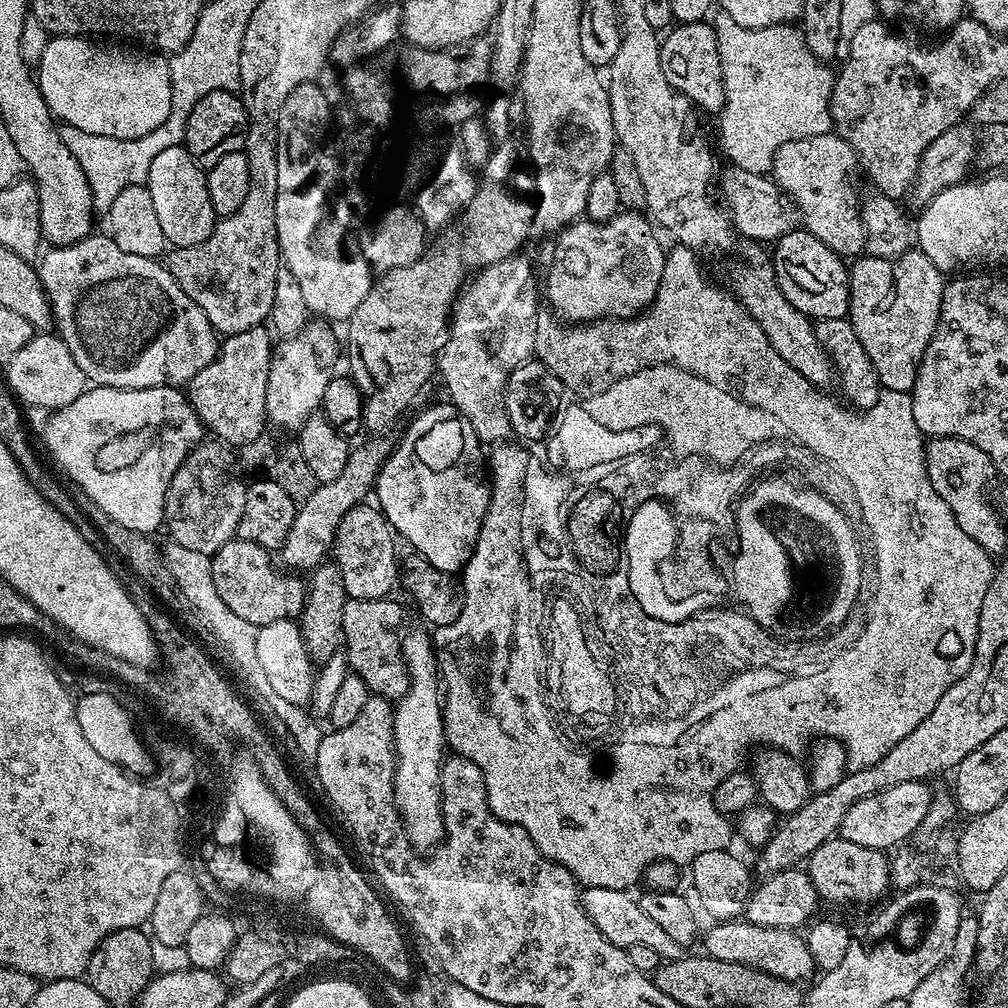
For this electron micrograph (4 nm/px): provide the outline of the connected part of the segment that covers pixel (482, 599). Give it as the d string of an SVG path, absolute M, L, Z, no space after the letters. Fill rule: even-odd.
M676 246L673 249L673 252L671 249L665 255L662 282L658 286L658 294L651 306L641 312L640 315L633 316L631 320L614 320L611 318L593 320L590 325L591 331L604 332L604 349L592 352L580 350L576 353L579 362L588 362L588 368L598 368L594 364L602 362L602 376L606 376L606 364L646 364L646 362L654 362L654 376L660 376L658 380L660 380L660 392L662 392L662 400L660 400L658 406L660 408L664 406L660 410L660 422L668 428L668 434L670 434L666 454L664 456L660 454L658 460L628 458L628 462L632 462L632 464L628 464L628 469L624 469L622 475L616 474L615 469L606 465L606 462L611 462L612 458L618 460L620 454L624 452L624 448L614 446L614 434L606 434L604 430L598 430L598 436L600 436L602 442L594 442L594 426L590 426L590 412L577 400L565 401L561 405L554 422L555 427L562 430L562 434L560 434L562 438L552 434L545 445L544 456L554 456L553 466L556 468L556 472L588 472L588 488L553 488L548 485L545 488L532 488L532 500L528 500L528 508L516 508L515 479L491 479L490 506L487 508L486 518L480 527L478 542L474 546L472 556L468 559L468 565L462 570L462 595L464 597L462 614L458 614L458 618L454 622L437 628L431 633L432 647L436 649L438 675L442 681L444 738L447 747L455 755L465 756L470 762L474 762L474 766L478 766L478 770L482 770L486 782L488 805L498 819L505 820L507 824L522 826L522 830L526 830L526 834L530 834L534 846L538 846L540 853L562 866L566 866L566 870L570 870L572 877L581 885L589 888L628 890L633 887L631 884L639 885L645 870L651 864L658 863L659 860L668 860L677 866L683 866L683 864L688 866L691 865L694 858L698 858L698 854L706 854L706 850L727 849L729 847L728 843L732 840L732 832L734 836L734 828L733 825L732 828L728 825L731 824L729 817L717 810L715 795L718 786L726 777L741 771L743 764L740 763L743 762L744 755L746 755L745 760L749 755L748 748L753 747L752 749L755 749L757 746L767 746L778 748L781 752L800 754L804 747L807 749L817 738L827 738L829 740L838 740L843 744L847 767L853 772L879 763L889 750L895 747L898 742L902 742L902 738L906 738L906 734L910 734L930 715L934 710L934 706L938 706L938 698L942 698L942 694L946 694L946 690L950 690L950 686L954 686L954 682L961 680L970 670L974 650L976 649L976 639L978 638L978 614L982 610L982 598L986 598L986 590L990 586L994 575L993 553L984 550L978 542L974 542L974 538L970 538L970 534L964 533L962 526L958 526L958 522L954 522L954 514L950 514L950 506L946 506L946 502L942 502L942 498L938 498L938 490L934 490L934 486L930 486L930 478L926 472L926 462L924 461L926 437L924 433L918 430L918 422L914 422L914 406L912 405L911 395L907 392L881 391L878 402L874 402L874 406L867 409L863 414L853 414L851 411L848 411L848 413L839 408L828 397L828 394L825 394L819 388L815 388L810 382L806 382L806 378L802 378L802 374L798 374L798 370L794 370L794 366L790 366L790 362L786 362L780 357L778 350L774 350L774 346L770 346L770 338L766 338L766 334L762 334L762 326L758 326L758 322L754 322L754 318L750 318L750 314L740 305L739 300L732 295L731 291L727 287L719 288L704 273L704 268L700 265L701 257L697 253L691 252L690 249L683 246ZM640 328L672 328L672 352L676 352L676 356L680 356L680 360L664 360L664 356L644 356L644 332L640 332ZM568 420L573 420L582 425L582 432L580 432L582 438L576 438L576 434L572 438L572 428L568 428L568 426L574 422L568 422ZM790 432L796 433L800 440L825 447L829 456L838 456L841 467L832 474L826 470L826 476L828 476L826 480L830 484L810 482L809 486L812 487L813 492L820 492L834 506L840 508L845 518L851 521L852 528L858 534L865 549L870 550L870 548L873 548L876 551L872 556L876 568L868 566L863 569L859 600L853 606L848 620L839 629L841 654L836 659L832 672L824 672L824 676L814 674L796 676L794 682L784 684L784 688L779 688L776 692L767 692L762 698L754 698L754 690L752 689L752 680L754 678L752 677L752 635L755 634L758 638L756 640L756 652L758 654L762 654L762 650L765 649L772 652L772 656L776 656L776 644L772 642L766 643L764 628L757 624L755 617L749 615L747 611L739 610L740 612L735 612L734 609L728 608L729 606L709 606L706 608L705 614L699 616L699 619L682 620L676 624L666 623L664 625L666 630L664 632L658 630L658 632L662 636L666 636L666 638L672 638L674 642L684 642L684 638L688 638L688 636L694 636L694 640L696 640L700 630L706 630L704 632L706 636L704 636L704 640L700 640L700 644L702 646L706 644L708 650L714 652L712 662L716 662L716 664L724 662L724 660L716 660L716 658L718 656L728 656L728 660L726 660L726 664L728 664L726 672L728 674L724 676L724 680L720 676L714 678L714 680L720 680L720 682L714 684L714 686L720 686L720 688L699 688L702 692L697 690L695 693L694 680L662 680L662 678L616 676L614 674L614 660L616 660L614 656L616 656L616 650L618 650L618 638L624 638L622 636L624 634L624 624L638 624L636 634L640 634L640 638L644 640L646 638L644 636L646 634L646 626L644 626L646 618L652 618L651 612L648 612L647 608L638 606L636 591L632 592L630 590L630 596L634 598L636 606L632 606L630 600L626 600L626 598L630 598L626 578L624 578L624 574L618 574L616 568L614 568L616 566L614 564L616 562L616 548L614 548L616 546L616 542L614 542L616 540L616 526L620 524L622 516L628 516L630 508L634 504L638 504L640 500L648 498L650 494L654 495L656 499L667 499L671 491L669 476L688 476L688 472L692 472L692 468L696 468L696 472L692 472L692 476L722 476L732 465L739 473L742 473L742 470L753 470L757 465L755 459L748 456L738 458L751 447L755 457L764 458L764 438L766 436L776 436L776 434L778 436L780 434L790 434ZM572 440L582 440L582 442L578 442L578 446L570 448ZM674 448L680 454L698 452L698 454L708 454L708 456L696 456L696 460L684 460L684 464L688 464L688 472L684 472L684 468L680 468L680 460L672 460L672 468L668 464L668 454ZM660 462L664 462L666 468L660 470ZM881 500L887 500L886 528L882 528L882 522L880 522ZM618 602L626 606L622 612L614 610L614 604L618 604Z

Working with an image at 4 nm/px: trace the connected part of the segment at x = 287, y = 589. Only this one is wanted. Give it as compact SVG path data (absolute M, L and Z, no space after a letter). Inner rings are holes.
M235 538L226 542L211 557L214 590L218 590L218 598L222 598L222 602L226 602L238 618L246 618L246 622L263 626L299 617L304 608L305 581L278 566L269 549Z

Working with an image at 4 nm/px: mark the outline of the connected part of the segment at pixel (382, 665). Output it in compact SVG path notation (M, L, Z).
M396 598L348 599L342 610L342 648L347 655L349 669L362 678L371 695L383 696L393 702L403 698L410 686L401 644L403 624L404 612Z

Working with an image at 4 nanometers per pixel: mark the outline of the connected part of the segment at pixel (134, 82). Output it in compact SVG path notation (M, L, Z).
M52 36L49 39L34 72L46 106L61 125L77 128L86 134L129 140L150 134L150 130L158 130L170 114L169 57L155 50L107 48L104 44L107 43L84 36Z

